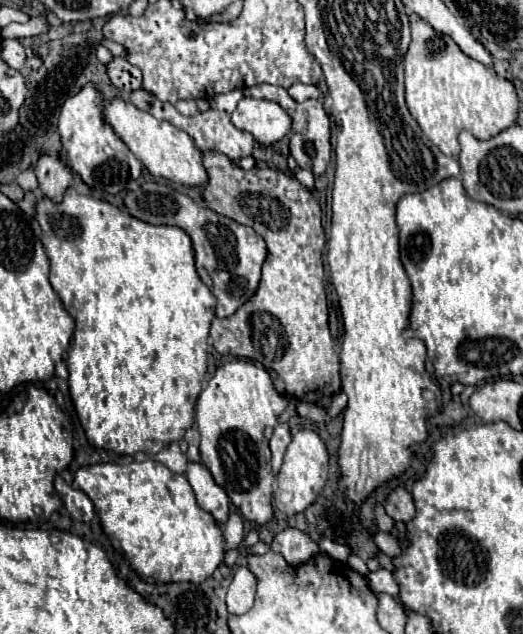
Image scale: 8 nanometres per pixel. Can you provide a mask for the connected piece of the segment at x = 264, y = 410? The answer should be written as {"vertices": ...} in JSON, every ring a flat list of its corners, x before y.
{"vertices":[[238,358,221,365,197,399,195,421,201,433,201,461,225,489,237,511,257,525,273,517,271,485,275,477,271,475,269,463,269,437,277,425,277,415,281,415,287,405,287,397,273,389,267,369]]}

